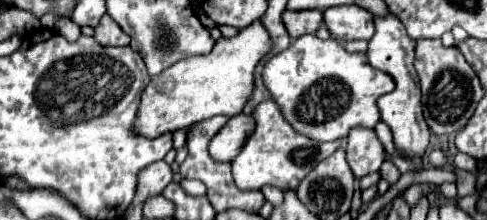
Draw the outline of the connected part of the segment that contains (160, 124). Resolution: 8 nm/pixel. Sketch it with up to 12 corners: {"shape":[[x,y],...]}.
{"shape":[[258,20],[152,76],[134,134],[240,114],[272,40]]}

